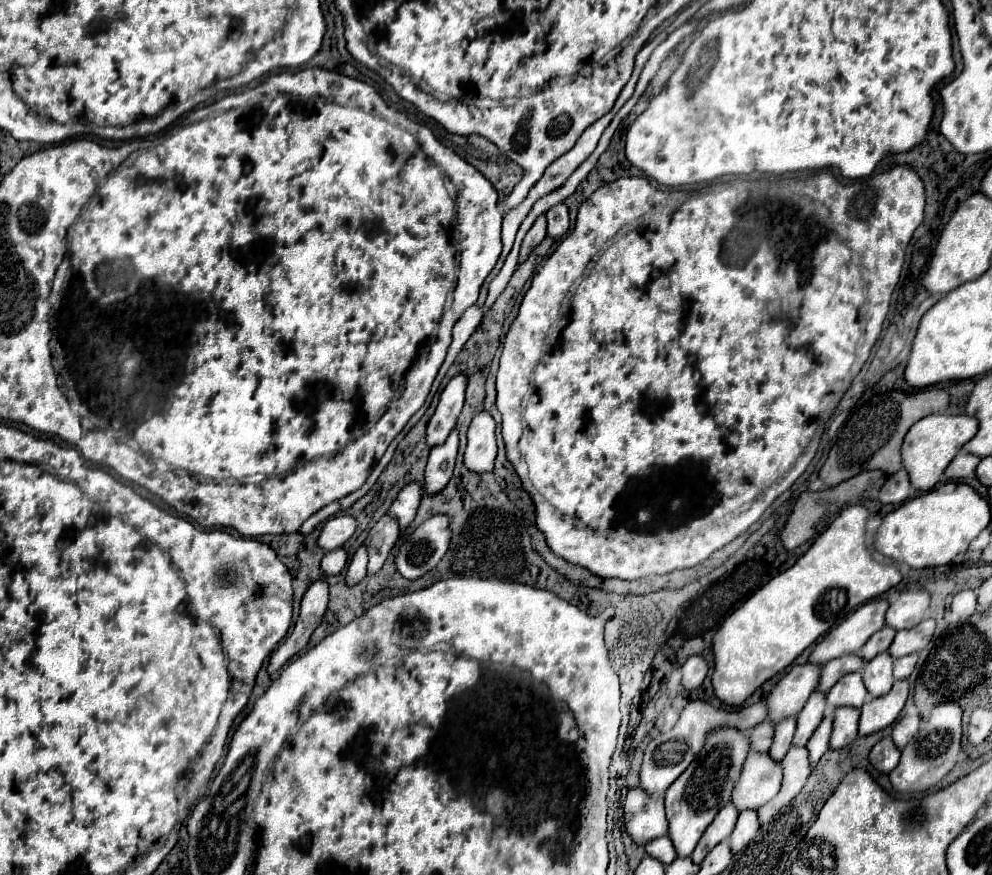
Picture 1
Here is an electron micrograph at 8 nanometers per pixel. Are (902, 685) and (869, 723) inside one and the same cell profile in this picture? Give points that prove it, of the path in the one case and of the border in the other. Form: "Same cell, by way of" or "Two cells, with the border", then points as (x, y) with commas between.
Same cell, by way of (891, 710)

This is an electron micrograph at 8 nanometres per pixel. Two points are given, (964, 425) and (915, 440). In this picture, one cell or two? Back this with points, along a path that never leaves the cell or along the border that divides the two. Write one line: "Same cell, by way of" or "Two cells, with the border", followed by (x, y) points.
Same cell, by way of (956, 420)

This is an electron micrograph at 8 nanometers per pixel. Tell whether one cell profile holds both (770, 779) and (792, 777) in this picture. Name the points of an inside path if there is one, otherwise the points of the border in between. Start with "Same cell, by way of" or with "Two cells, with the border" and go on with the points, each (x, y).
Two cells, with the border (757, 811), (759, 810), (759, 808), (762, 808), (764, 805), (767, 805), (779, 793), (783, 779), (781, 763)

